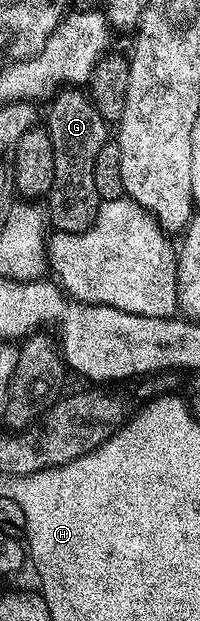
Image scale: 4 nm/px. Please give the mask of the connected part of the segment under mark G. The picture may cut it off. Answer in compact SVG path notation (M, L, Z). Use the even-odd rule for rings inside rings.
M65 87L51 98L48 109L48 122L46 128L50 135L50 143L54 143L54 183L52 189L46 195L48 201L46 216L53 230L61 233L81 233L92 226L92 221L98 215L102 204L98 195L98 187L94 187L94 159L98 159L98 151L102 151L104 145L109 144L109 122L96 110L89 94L80 87Z

